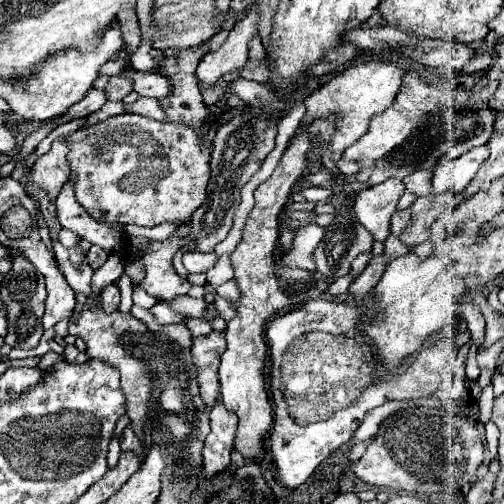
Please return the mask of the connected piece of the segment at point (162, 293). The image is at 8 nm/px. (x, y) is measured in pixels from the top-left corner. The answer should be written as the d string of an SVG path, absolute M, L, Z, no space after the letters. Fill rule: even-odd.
M172 236L164 242L156 242L156 240L148 242L148 246L142 254L144 266L146 266L146 276L140 282L140 286L150 296L154 296L156 300L172 300L174 296L186 294L192 288L192 284L186 278L178 276L178 272L172 266L174 254L192 240L194 240L192 236L190 238Z

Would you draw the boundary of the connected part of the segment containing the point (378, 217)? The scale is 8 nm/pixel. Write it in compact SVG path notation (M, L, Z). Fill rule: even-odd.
M388 178L378 186L360 190L354 202L356 218L366 226L376 240L386 240L390 234L390 218L396 212L396 204L404 194L404 182Z

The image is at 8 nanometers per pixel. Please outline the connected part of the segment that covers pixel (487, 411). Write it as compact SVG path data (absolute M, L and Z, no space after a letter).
M490 384L490 386L486 386L486 388L482 390L482 395L478 402L479 419L483 424L491 420L494 399L495 396L492 394L492 384Z

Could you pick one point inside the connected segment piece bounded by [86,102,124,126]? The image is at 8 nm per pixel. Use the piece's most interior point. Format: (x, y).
(110, 109)

